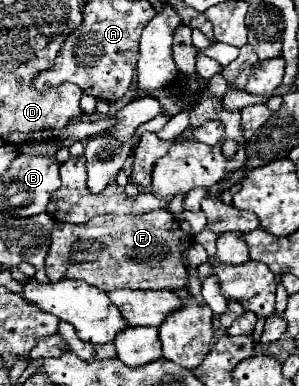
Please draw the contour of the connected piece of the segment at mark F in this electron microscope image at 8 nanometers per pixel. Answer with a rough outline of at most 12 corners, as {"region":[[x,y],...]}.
{"region":[[168,210],[56,224],[50,282],[104,292],[188,284]]}

